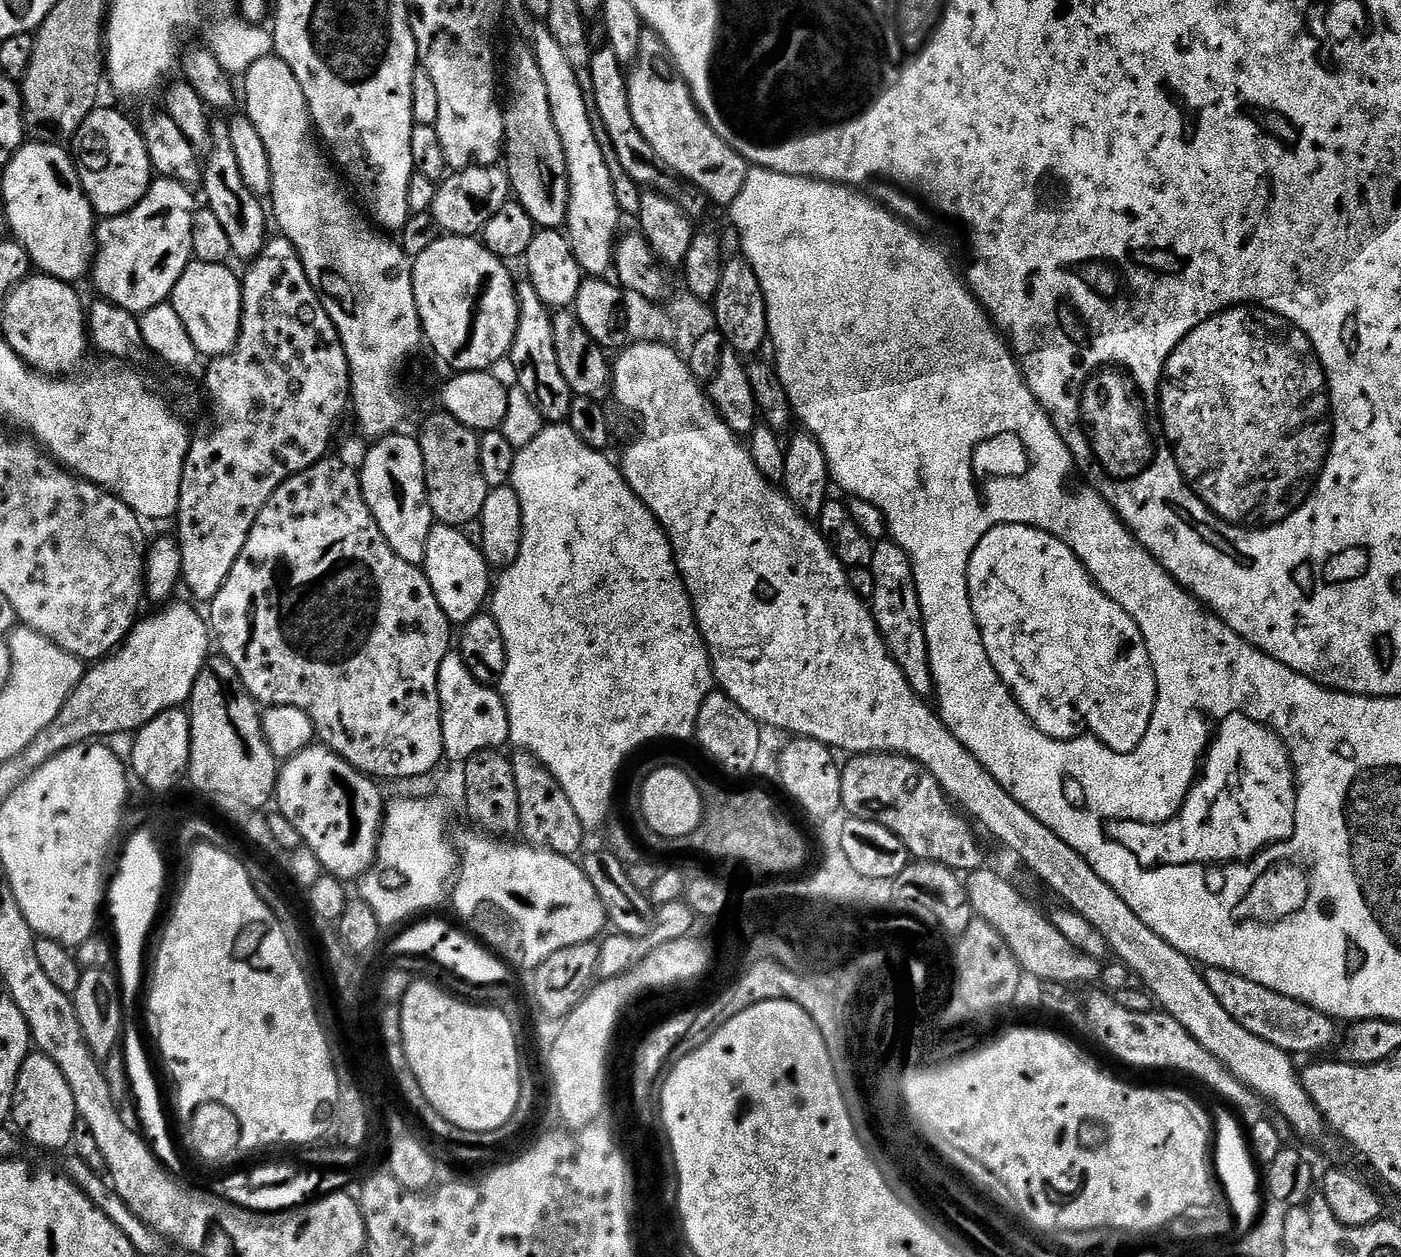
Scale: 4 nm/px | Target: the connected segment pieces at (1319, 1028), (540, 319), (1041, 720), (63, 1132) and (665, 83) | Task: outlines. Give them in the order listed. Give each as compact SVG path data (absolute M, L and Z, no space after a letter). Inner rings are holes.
M1204 968L1204 981L1210 986L1210 994L1218 998L1222 1010L1238 1022L1238 1026L1246 1026L1250 1034L1278 1046L1289 1054L1296 1052L1318 1052L1328 1048L1336 1040L1337 1021L1327 1012L1319 1012L1301 1000L1286 998L1258 982L1250 982L1250 978L1242 978L1230 970L1221 968Z
M527 278L521 279L516 285L516 302L520 313L510 353L513 366L520 368L516 372L515 383L526 392L526 396L545 421L567 421L573 395L558 366L558 354L554 350L552 312L542 302L542 298L538 298L538 290L534 290Z
M999 524L991 528L977 542L972 557L968 560L966 583L972 603L972 613L976 619L976 625L980 627L980 637L986 646L986 654L994 670L1000 675L1005 686L1012 691L1012 696L1021 710L1032 719L1034 726L1038 726L1038 730L1042 730L1042 734L1055 740L1071 742L1079 732L1092 731L1100 744L1108 738L1110 745L1123 749L1126 743L1134 741L1140 732L1148 729L1148 723L1156 705L1156 679L1152 673L1152 663L1148 657L1146 642L1142 638L1142 630L1138 630L1134 618L1130 618L1130 614L1126 614L1126 610L1122 610L1118 602L1111 600L1097 586L1096 581L1088 575L1088 570L1081 560L1072 553L1070 546L1066 546L1058 538L1042 530L1025 524Z
M39 1050L29 1051L20 1063L16 1081L12 1084L10 1105L15 1131L25 1141L40 1148L64 1148L72 1140L72 1131L78 1128L78 1117L73 1095L62 1078L62 1072L49 1056Z
M645 30L641 34L636 59L627 69L626 79L634 126L650 142L658 159L670 166L681 181L702 189L713 205L730 206L748 177L750 165L728 141L718 138L715 127L692 101L687 82L676 71L672 57L655 32Z

